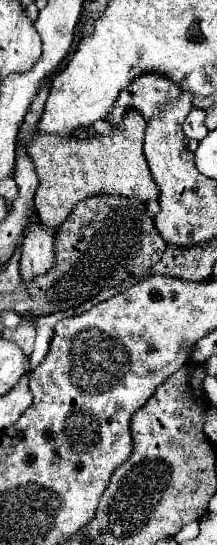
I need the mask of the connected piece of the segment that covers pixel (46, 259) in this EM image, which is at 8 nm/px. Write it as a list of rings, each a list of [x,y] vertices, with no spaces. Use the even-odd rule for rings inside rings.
[[[41,220],[31,222],[23,238],[23,256],[21,256],[21,276],[23,280],[47,272],[53,266],[53,234],[49,226]]]

